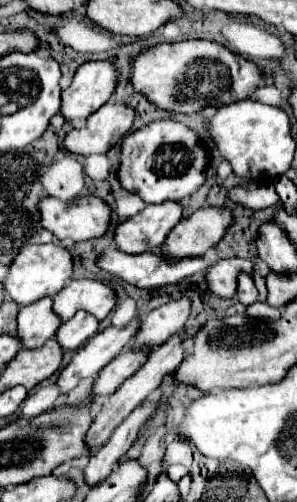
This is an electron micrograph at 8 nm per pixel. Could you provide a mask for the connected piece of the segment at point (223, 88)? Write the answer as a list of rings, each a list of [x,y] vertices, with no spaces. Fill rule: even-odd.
[[[203,39],[179,41],[173,45],[163,43],[143,51],[133,61],[131,81],[133,87],[151,103],[177,113],[193,113],[203,107],[231,105],[235,101],[249,99],[257,89],[265,87],[265,75],[255,63],[231,53],[219,43]]]

